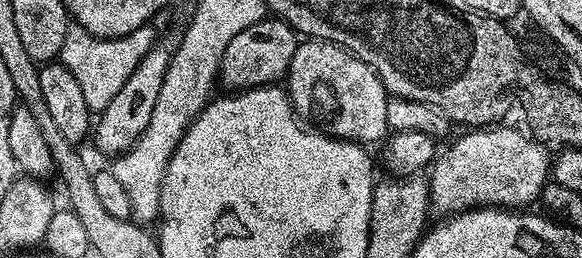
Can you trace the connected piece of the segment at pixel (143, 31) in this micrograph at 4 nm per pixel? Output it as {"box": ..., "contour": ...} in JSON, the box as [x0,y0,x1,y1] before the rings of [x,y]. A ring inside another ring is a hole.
{"box":[58,24,156,112],"contour":[[[72,24],[68,33],[64,35],[64,48],[60,48],[58,58],[62,66],[72,72],[72,77],[78,81],[84,101],[91,112],[100,112],[124,88],[128,76],[136,72],[136,64],[148,56],[148,52],[154,47],[156,30],[153,25],[147,24],[136,28],[136,32],[128,32],[119,38],[98,38],[88,28]]]}

